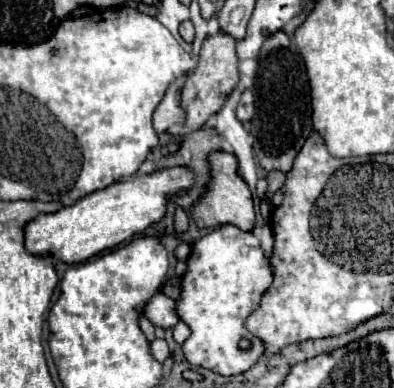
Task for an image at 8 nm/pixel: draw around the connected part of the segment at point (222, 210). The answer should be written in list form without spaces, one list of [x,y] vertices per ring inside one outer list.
[[[212,152],[210,154],[210,174],[212,180],[208,184],[208,192],[204,194],[204,198],[194,206],[192,210],[192,218],[200,228],[212,228],[212,226],[220,226],[220,224],[234,224],[240,230],[248,230],[252,232],[252,228],[256,226],[256,212],[254,212],[254,202],[252,202],[252,192],[248,190],[248,184],[244,182],[244,178],[240,178],[240,174],[236,174],[236,158],[234,154],[228,152]]]

